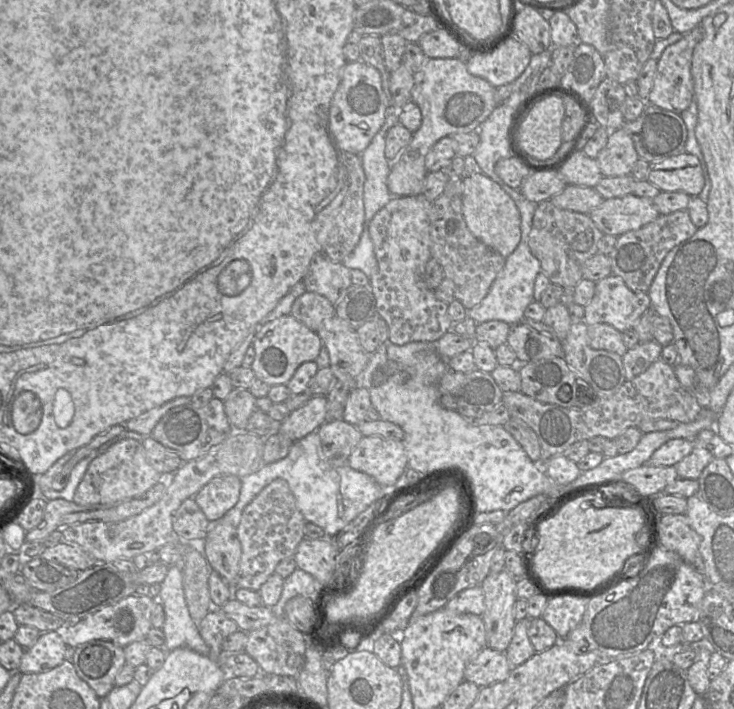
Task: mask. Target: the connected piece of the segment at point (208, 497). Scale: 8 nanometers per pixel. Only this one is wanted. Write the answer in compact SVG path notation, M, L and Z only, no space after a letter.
M225 474L212 478L194 496L195 501L210 522L221 519L239 500L242 480Z

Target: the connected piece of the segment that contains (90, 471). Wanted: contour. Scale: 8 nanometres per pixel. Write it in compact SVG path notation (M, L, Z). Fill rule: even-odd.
M124 439L90 463L76 489L73 502L82 506L122 502L145 493L161 479L162 474L149 463L142 442Z

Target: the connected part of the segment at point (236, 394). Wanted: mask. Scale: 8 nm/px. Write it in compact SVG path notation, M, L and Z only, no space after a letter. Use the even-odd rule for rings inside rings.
M233 388L223 401L225 413L234 431L245 431L250 416L256 410L256 399L248 389Z

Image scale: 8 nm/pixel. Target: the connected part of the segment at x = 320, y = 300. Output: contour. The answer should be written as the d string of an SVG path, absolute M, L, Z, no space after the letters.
M306 291L294 301L290 314L317 332L325 320L335 315L335 305L316 292Z

